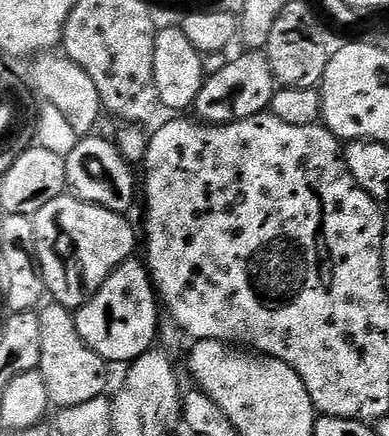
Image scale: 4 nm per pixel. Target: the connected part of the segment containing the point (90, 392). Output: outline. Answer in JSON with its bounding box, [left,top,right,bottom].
[38,303,109,410]

